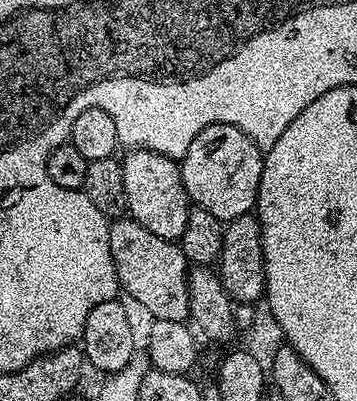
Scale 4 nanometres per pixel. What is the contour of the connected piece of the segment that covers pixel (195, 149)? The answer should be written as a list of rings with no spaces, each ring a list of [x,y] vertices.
[[[208,125],[186,147],[186,155],[179,158],[180,174],[184,190],[188,193],[189,202],[195,208],[210,211],[210,215],[217,217],[222,223],[233,221],[247,213],[252,213],[256,208],[256,192],[258,183],[262,179],[264,159],[261,146],[255,145],[252,140],[238,127],[233,125]]]

